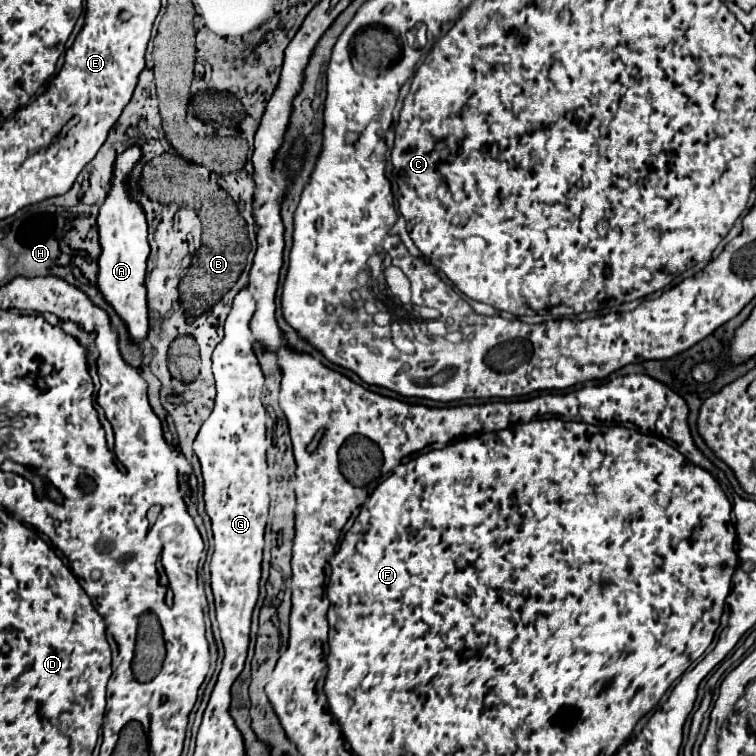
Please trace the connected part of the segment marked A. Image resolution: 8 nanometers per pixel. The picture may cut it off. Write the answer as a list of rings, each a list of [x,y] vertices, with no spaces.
[[[138,146],[128,148],[116,160],[114,180],[106,202],[100,206],[100,214],[96,218],[98,224],[98,240],[100,240],[100,256],[98,256],[98,290],[102,292],[104,300],[116,310],[122,318],[132,344],[142,346],[148,336],[148,304],[146,304],[146,286],[144,286],[144,272],[146,272],[146,258],[150,254],[150,246],[146,240],[146,218],[144,210],[138,202],[128,196],[128,174],[132,166],[140,160],[142,150]]]

